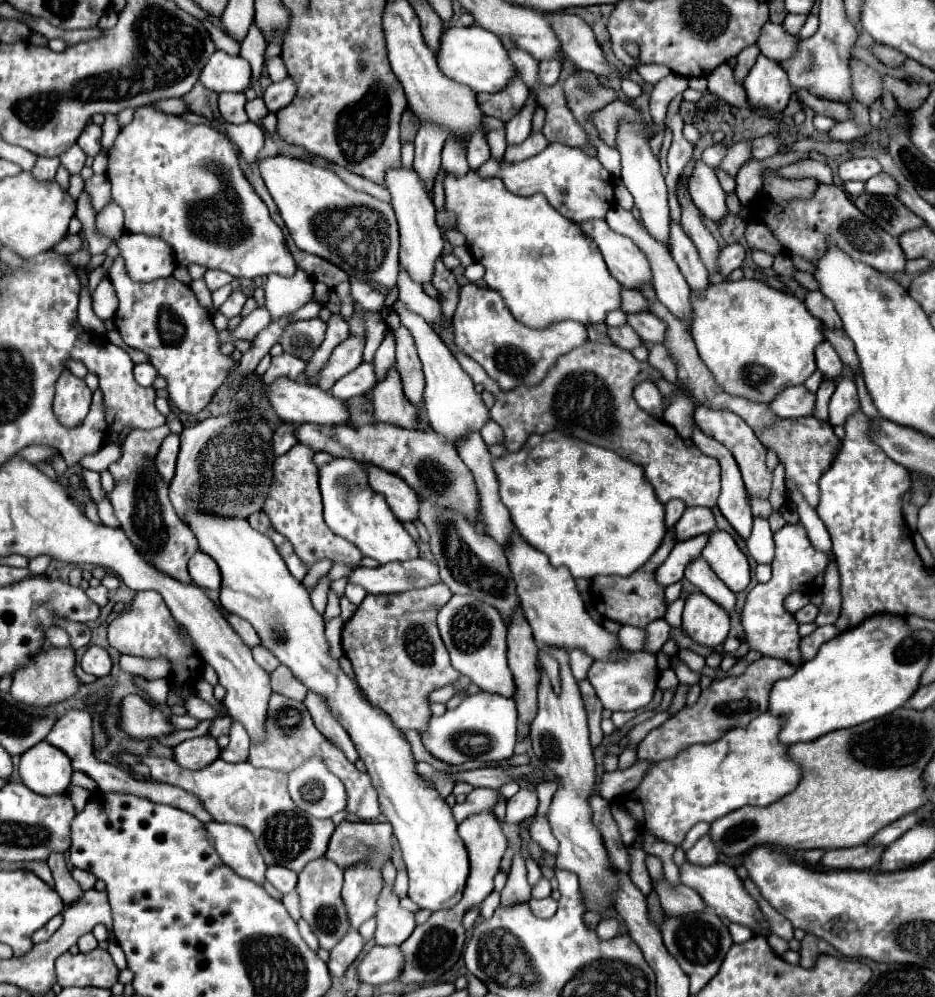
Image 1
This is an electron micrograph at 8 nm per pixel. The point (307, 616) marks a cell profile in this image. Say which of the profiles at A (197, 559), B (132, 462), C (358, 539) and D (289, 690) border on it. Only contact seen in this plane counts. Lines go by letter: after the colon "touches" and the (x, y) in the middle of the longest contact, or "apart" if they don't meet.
A: touches (216, 565)
B: touches (192, 533)
C: apart
D: touches (295, 675)

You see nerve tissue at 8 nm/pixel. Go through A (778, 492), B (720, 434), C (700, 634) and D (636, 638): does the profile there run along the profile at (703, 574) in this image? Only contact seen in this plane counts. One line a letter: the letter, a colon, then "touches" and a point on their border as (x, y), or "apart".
A: apart
B: apart
C: touches (714, 601)
D: apart

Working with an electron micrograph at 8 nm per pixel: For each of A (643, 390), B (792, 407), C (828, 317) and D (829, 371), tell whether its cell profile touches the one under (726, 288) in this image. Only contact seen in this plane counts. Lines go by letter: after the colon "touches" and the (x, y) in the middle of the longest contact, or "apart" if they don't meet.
A: apart
B: touches (782, 390)
C: touches (812, 313)
D: touches (814, 354)

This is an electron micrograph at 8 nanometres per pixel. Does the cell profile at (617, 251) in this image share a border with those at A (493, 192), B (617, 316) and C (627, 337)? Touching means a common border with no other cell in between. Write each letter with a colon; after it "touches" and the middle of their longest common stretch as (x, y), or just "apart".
A: touches (600, 253)
B: apart
C: apart

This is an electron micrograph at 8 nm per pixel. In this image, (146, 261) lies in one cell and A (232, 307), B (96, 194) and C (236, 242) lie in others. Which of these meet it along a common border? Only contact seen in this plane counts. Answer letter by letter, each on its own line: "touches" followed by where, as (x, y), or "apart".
A: apart
B: apart
C: touches (160, 237)

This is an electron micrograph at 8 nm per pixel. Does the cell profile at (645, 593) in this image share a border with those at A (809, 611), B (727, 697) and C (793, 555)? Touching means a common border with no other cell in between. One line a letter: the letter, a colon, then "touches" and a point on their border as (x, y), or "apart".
A: apart
B: apart
C: apart

